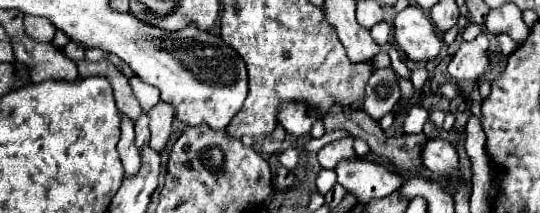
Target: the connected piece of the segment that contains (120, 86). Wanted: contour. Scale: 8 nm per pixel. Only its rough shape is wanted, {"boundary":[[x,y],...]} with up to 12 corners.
{"boundary":[[107,58],[79,62],[81,78],[105,76],[119,112],[137,120],[141,106],[129,80]]}

